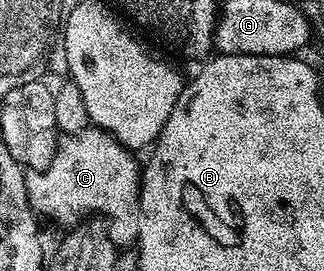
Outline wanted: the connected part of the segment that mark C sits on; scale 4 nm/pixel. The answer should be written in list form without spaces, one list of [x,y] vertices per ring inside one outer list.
[[[91,124],[75,134],[63,134],[52,164],[44,171],[26,174],[30,209],[39,216],[55,218],[62,228],[73,228],[87,216],[101,216],[109,225],[115,247],[133,247],[142,223],[138,203],[142,171],[134,158],[137,157],[99,126]]]

